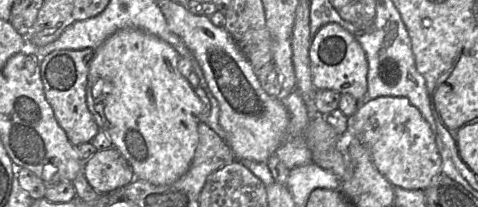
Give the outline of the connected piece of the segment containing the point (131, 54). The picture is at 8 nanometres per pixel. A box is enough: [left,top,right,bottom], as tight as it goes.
[86,28,203,185]

